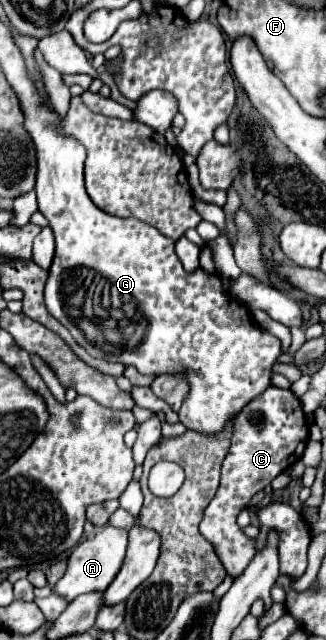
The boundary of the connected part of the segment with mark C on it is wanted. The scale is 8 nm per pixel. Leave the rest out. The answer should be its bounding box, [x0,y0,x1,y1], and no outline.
[200,386,308,576]

